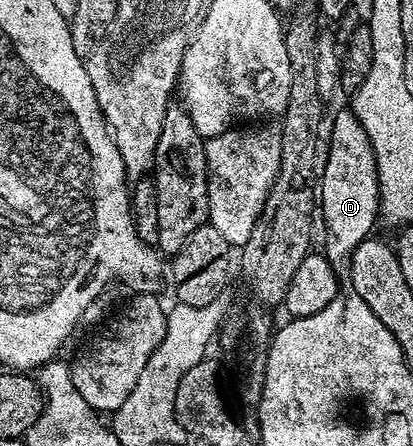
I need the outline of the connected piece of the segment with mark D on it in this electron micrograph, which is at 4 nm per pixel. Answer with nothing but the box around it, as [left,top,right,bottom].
[319,108,379,297]

